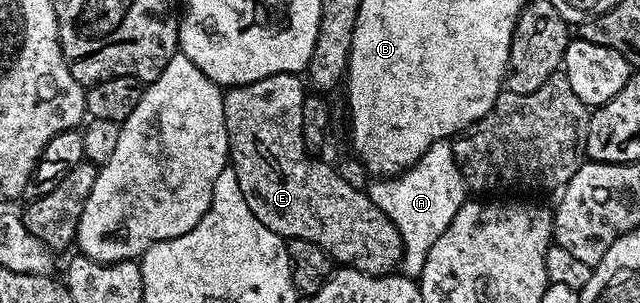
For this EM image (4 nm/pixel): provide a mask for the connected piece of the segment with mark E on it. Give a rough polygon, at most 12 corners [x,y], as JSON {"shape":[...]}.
{"shape":[[305,80],[224,91],[250,213],[333,264],[393,274],[404,242],[303,147]]}

